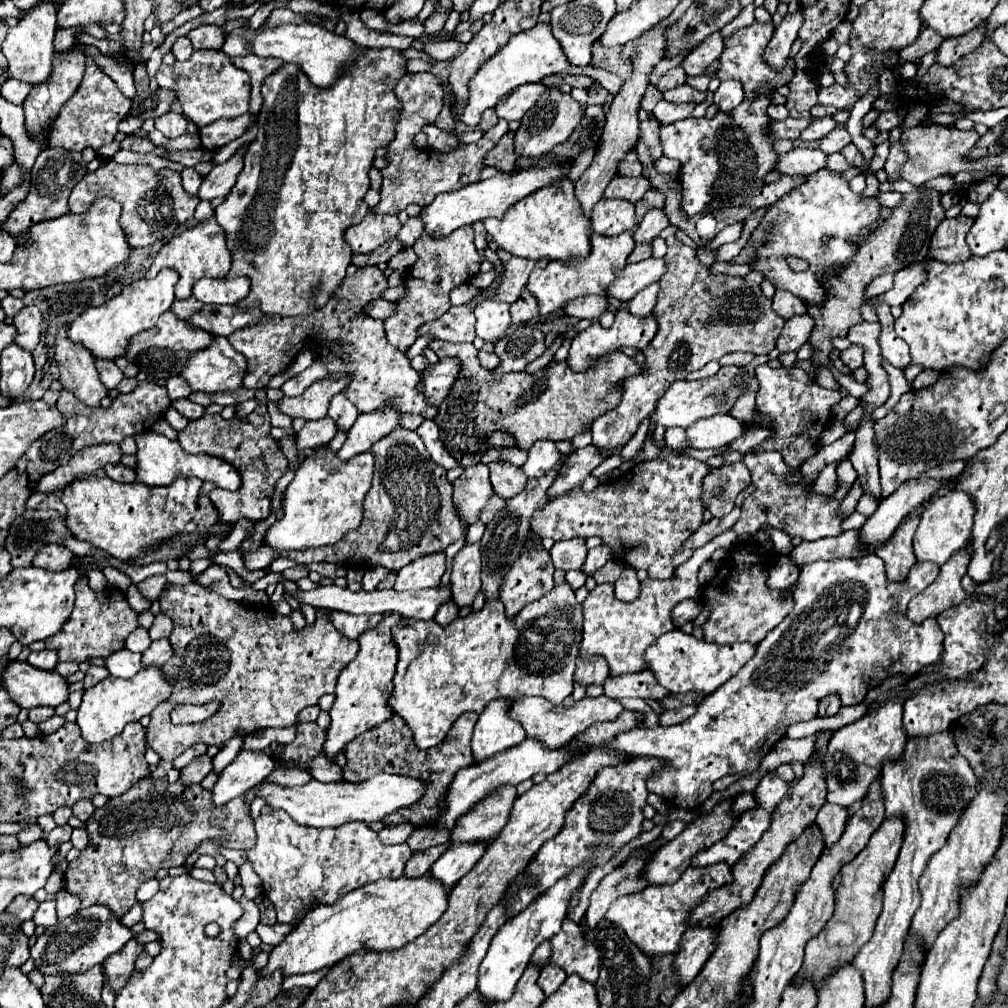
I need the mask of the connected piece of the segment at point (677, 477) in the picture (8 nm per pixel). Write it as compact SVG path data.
M686 454L642 462L626 474L612 478L608 484L596 486L590 494L578 488L548 502L544 510L534 512L530 526L540 538L552 538L556 542L600 536L602 544L612 548L620 564L646 570L648 578L668 580L674 576L674 570L692 556L692 550L684 550L684 542L702 524L706 510L702 486L708 472L706 462Z

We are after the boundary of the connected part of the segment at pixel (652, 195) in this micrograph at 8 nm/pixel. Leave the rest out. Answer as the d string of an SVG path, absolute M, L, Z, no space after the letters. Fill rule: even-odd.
M650 188L644 194L644 198L636 204L636 216L642 218L650 208L664 208L664 196L658 190L654 190L654 188Z

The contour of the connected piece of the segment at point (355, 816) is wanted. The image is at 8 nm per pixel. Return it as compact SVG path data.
M378 774L366 782L354 784L354 782L338 782L338 784L322 784L318 780L312 780L304 786L284 788L278 784L260 784L258 796L266 798L268 806L274 810L288 812L298 824L302 826L314 826L314 828L338 828L352 820L362 822L380 822L384 816L408 808L414 802L418 802L426 792L426 782L420 778L410 776L394 776L394 774Z

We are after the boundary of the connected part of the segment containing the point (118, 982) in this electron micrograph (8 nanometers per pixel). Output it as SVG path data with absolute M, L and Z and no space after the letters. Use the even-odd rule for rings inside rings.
M134 936L132 940L126 942L126 946L118 952L112 954L110 958L106 958L104 962L104 970L110 976L110 986L114 990L122 988L134 974L134 962L136 958L144 952L144 944L138 942L138 936Z

